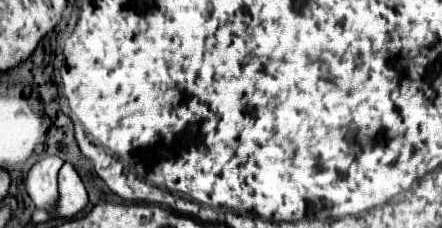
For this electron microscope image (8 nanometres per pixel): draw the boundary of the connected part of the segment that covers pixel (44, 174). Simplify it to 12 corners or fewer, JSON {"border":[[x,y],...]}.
{"border":[[58,156],[36,162],[26,192],[38,208],[58,198]]}

